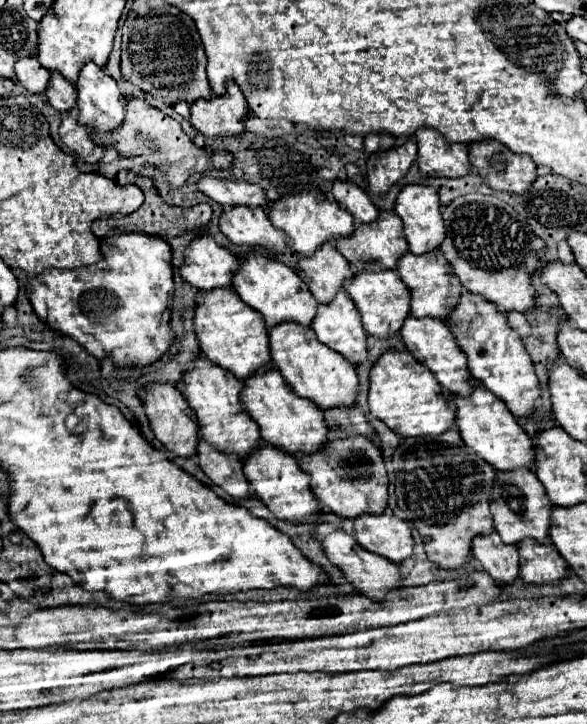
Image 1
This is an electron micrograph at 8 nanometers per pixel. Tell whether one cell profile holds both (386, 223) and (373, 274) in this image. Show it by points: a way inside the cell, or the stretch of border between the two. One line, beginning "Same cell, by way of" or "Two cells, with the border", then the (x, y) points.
Two cells, with the border (355, 274), (358, 271), (365, 269), (369, 264), (373, 263), (383, 265), (383, 268), (395, 269)

